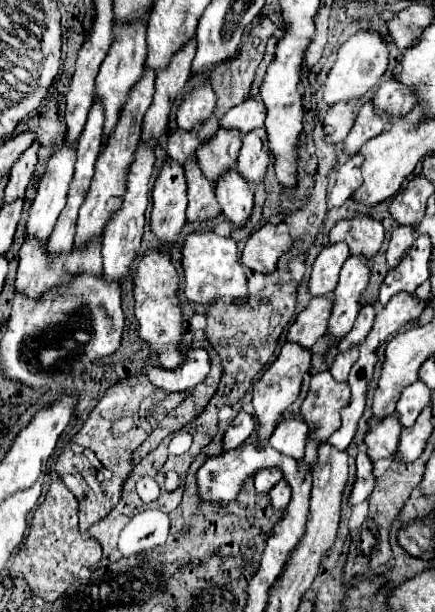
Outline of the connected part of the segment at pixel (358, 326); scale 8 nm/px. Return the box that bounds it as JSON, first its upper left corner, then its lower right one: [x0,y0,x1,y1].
[338,305,376,351]

